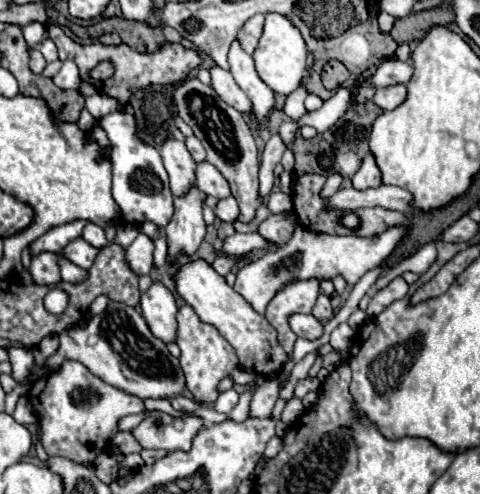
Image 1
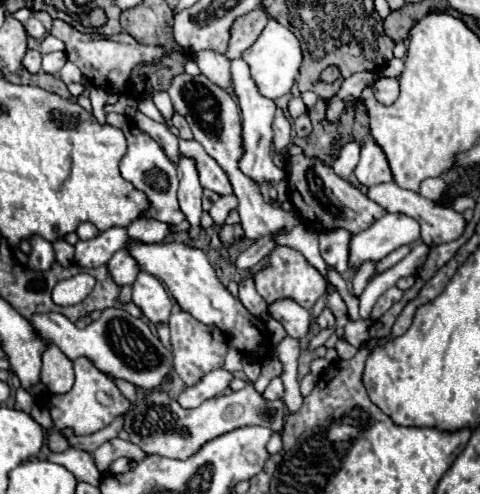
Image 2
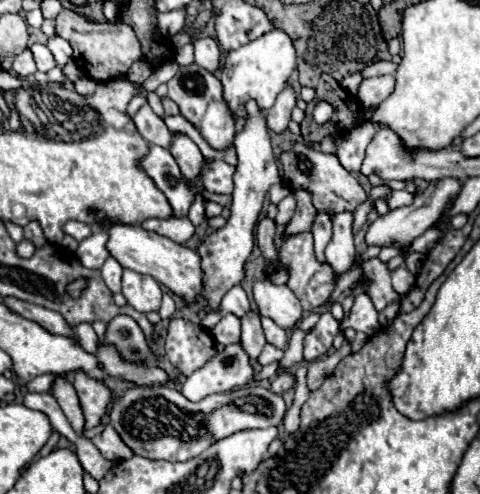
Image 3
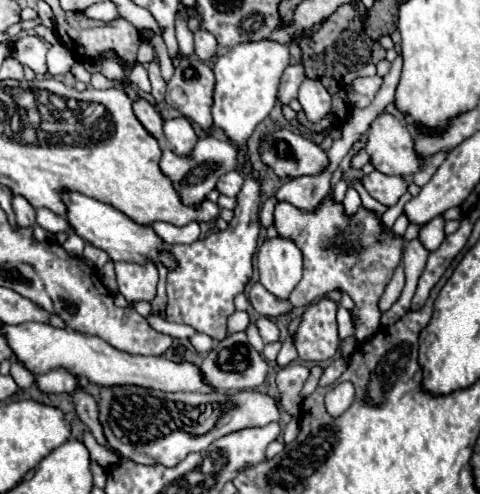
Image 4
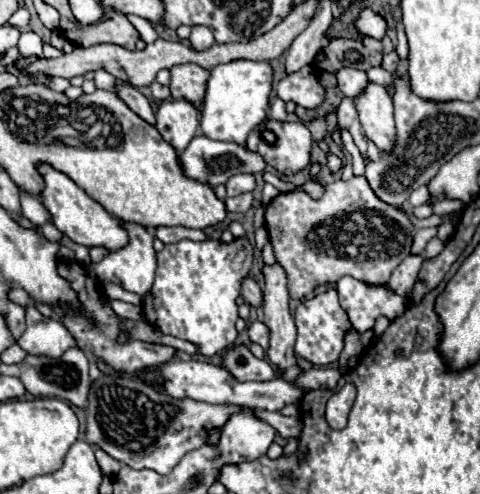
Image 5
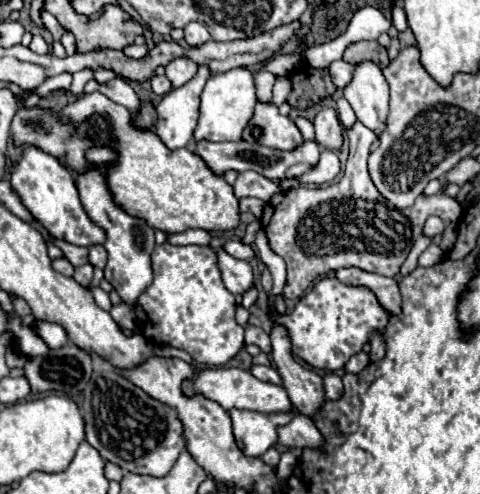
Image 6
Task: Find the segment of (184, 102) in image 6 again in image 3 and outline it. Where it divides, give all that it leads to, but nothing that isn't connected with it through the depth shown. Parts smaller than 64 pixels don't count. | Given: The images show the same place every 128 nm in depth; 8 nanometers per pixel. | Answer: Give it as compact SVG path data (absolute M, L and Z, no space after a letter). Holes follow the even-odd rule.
M180 132L180 134L174 134L170 152L172 152L172 156L176 158L182 174L184 174L188 180L192 180L192 178L198 176L200 164L202 164L202 160L204 160L204 156L202 156L200 148L198 148L186 134L182 134L182 132Z

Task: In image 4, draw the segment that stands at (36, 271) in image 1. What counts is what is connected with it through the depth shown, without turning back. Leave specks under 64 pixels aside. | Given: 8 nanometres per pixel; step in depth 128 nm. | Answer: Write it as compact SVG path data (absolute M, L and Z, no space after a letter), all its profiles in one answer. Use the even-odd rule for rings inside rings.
M12 196L12 208L16 214L16 224L18 226L34 226L36 224L36 214L32 204L28 204L28 200L24 200L22 196Z

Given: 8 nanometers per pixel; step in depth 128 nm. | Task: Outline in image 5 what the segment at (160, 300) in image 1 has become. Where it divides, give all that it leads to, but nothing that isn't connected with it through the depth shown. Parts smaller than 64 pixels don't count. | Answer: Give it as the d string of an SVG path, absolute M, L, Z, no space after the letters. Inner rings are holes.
M120 222L120 224L128 232L128 244L120 250L112 250L102 262L92 264L88 268L88 272L100 284L108 284L108 282L120 284L124 290L142 296L142 294L150 292L152 282L154 282L154 274L156 274L156 252L152 248L154 236L140 224L134 224L134 222Z

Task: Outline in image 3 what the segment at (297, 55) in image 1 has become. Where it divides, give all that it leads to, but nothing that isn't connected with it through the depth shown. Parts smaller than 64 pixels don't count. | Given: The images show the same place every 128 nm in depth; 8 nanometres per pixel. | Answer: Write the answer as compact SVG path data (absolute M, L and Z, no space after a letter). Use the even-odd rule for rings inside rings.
M276 28L232 52L226 52L220 68L220 82L224 86L224 100L232 116L246 120L248 100L256 100L256 104L264 112L272 108L276 96L288 82L294 68L296 68L296 52L294 52L292 40L282 30L276 30Z

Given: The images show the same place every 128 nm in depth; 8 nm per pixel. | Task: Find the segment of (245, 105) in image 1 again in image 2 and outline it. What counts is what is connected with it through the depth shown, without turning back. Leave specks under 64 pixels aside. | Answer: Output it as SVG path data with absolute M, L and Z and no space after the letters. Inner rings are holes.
M204 50L204 52L194 52L192 60L198 64L200 72L210 78L214 84L222 86L224 90L232 90L232 76L230 76L230 62L226 60L224 54Z

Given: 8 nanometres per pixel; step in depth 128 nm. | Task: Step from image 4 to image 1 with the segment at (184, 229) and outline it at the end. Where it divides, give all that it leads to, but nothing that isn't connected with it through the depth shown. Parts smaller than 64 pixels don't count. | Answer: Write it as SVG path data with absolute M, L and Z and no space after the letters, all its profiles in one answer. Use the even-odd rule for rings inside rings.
M140 232L136 240L126 248L124 260L132 268L132 272L136 272L136 276L144 276L150 274L152 252L154 252L154 240Z

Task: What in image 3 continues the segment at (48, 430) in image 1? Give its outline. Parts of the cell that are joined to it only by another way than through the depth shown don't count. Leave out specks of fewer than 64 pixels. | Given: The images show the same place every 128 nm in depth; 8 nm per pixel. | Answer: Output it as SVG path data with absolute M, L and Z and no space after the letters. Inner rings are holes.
M84 372L74 374L74 388L80 396L80 404L86 418L86 430L100 424L102 416L108 410L108 404L112 402L112 392L98 380L88 378Z

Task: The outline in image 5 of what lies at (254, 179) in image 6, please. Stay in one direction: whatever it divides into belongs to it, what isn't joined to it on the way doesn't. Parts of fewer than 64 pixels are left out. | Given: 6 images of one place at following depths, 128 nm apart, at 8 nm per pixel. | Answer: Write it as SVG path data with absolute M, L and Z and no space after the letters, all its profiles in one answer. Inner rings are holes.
M236 174L226 182L226 188L228 188L228 196L240 196L244 192L254 192L256 180L252 174Z

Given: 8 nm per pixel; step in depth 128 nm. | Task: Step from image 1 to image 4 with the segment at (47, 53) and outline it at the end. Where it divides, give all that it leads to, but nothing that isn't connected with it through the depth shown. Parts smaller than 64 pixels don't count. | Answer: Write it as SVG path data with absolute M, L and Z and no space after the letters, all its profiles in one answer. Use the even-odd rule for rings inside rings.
M64 44L50 46L46 66L48 66L48 74L52 74L52 76L66 74L72 66L72 52L68 52L68 48L64 48Z

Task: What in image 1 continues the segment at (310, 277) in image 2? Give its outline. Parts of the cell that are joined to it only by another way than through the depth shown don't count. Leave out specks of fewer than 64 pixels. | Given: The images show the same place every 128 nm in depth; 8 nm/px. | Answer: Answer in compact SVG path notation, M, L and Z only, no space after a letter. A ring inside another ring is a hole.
M296 280L296 284L284 284L284 288L270 300L266 308L266 318L276 329L278 342L286 350L288 360L292 356L297 336L290 330L286 318L292 312L312 312L318 296L318 280ZM292 398L292 400L288 400L286 406L284 406L282 422L284 422L284 424L294 424L294 422L300 418L302 412L304 412L304 404L302 404L302 400Z

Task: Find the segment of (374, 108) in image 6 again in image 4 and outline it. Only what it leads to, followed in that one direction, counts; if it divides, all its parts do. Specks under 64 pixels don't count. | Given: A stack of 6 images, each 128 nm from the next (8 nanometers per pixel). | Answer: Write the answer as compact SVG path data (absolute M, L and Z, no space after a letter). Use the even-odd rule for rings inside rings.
M380 112L370 124L366 152L374 168L384 174L412 176L422 168L422 160L414 154L410 128L388 112Z

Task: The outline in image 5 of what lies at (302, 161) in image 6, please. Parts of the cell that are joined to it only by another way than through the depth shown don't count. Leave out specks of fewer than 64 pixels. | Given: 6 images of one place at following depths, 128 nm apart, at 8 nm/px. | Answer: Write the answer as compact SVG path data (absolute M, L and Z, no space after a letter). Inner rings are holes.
M196 136L188 148L184 152L180 152L180 164L186 172L188 178L200 180L204 184L210 186L218 186L222 182L226 182L230 176L240 174L240 172L264 172L266 162L258 152L248 150L246 146L240 144L232 144L232 142L220 142L220 140L212 140L206 136Z

